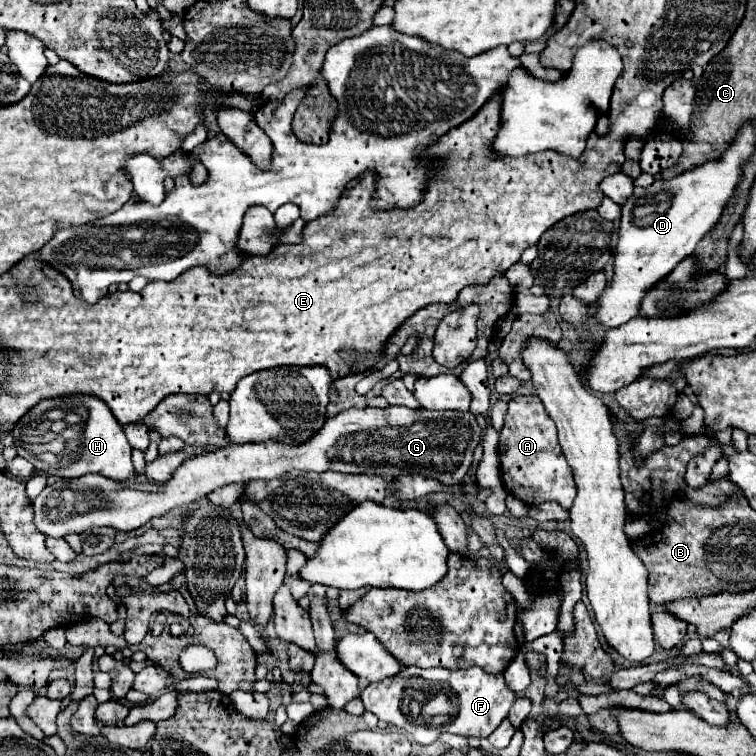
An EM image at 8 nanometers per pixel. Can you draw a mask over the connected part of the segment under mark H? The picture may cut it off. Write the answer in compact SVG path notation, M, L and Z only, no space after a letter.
M65 395L43 399L17 421L11 435L19 457L27 459L37 471L63 479L73 479L87 473L99 473L117 481L135 477L131 445L123 433L123 425L119 425L111 409L99 397Z

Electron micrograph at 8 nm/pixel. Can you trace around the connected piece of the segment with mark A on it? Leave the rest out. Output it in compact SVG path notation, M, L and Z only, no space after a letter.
M519 395L509 401L505 427L499 433L499 459L505 489L511 495L527 505L555 501L563 509L571 509L577 493L573 473L561 453L555 423L537 395Z

